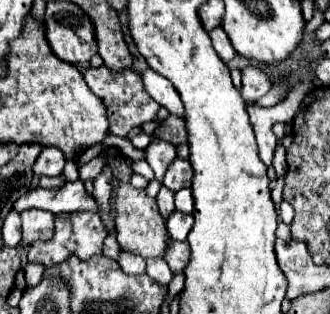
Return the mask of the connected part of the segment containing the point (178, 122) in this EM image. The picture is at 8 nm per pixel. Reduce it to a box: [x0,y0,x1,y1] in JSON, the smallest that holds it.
[155,114,187,144]

